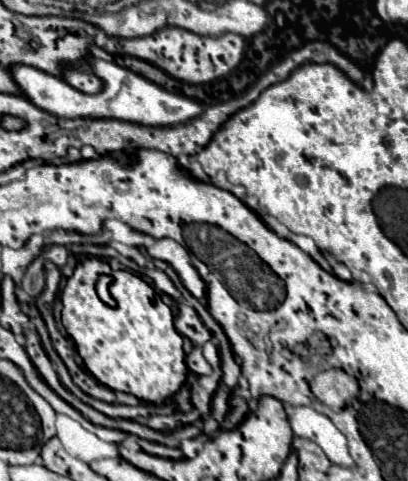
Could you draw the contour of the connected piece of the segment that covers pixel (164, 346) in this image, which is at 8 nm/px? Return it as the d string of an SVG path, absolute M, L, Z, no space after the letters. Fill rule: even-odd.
M87 257L75 267L75 273L67 279L61 301L63 325L69 337L75 341L77 353L81 355L91 375L105 387L131 393L137 399L153 405L161 405L185 383L187 365L183 337L173 325L173 313L161 301L161 297L135 273L125 269L115 271L109 263ZM101 273L113 277L111 293L117 301L117 307L107 307L97 297L95 283Z

